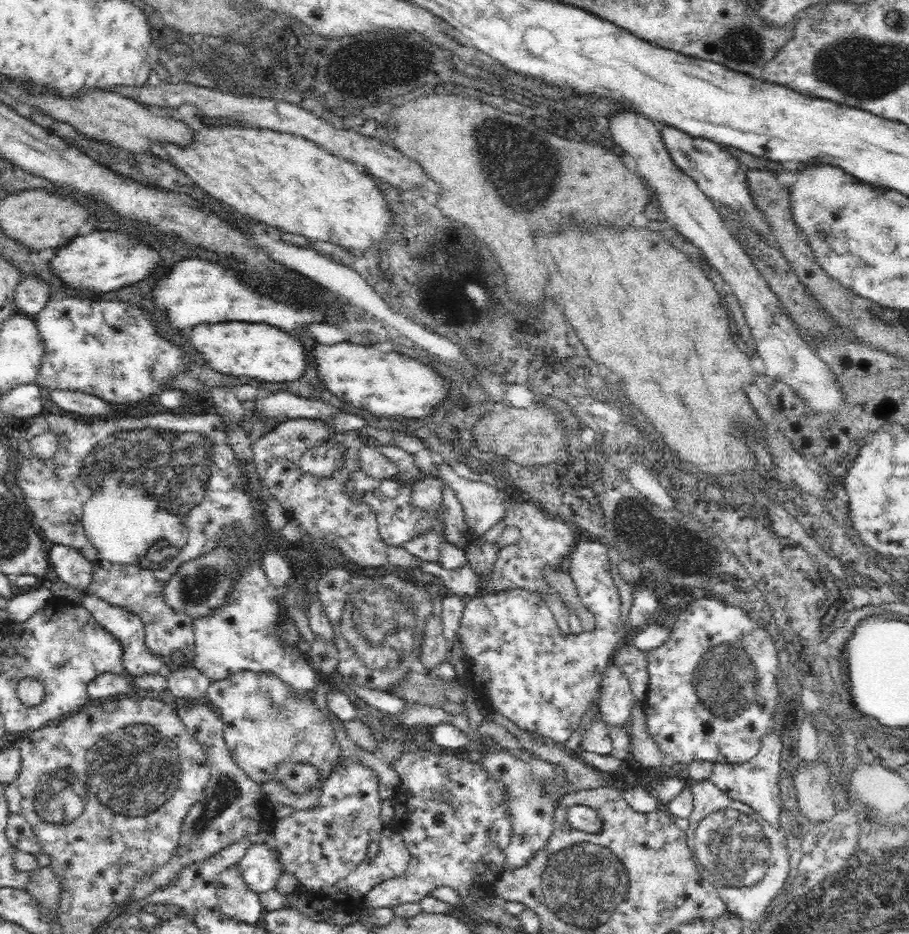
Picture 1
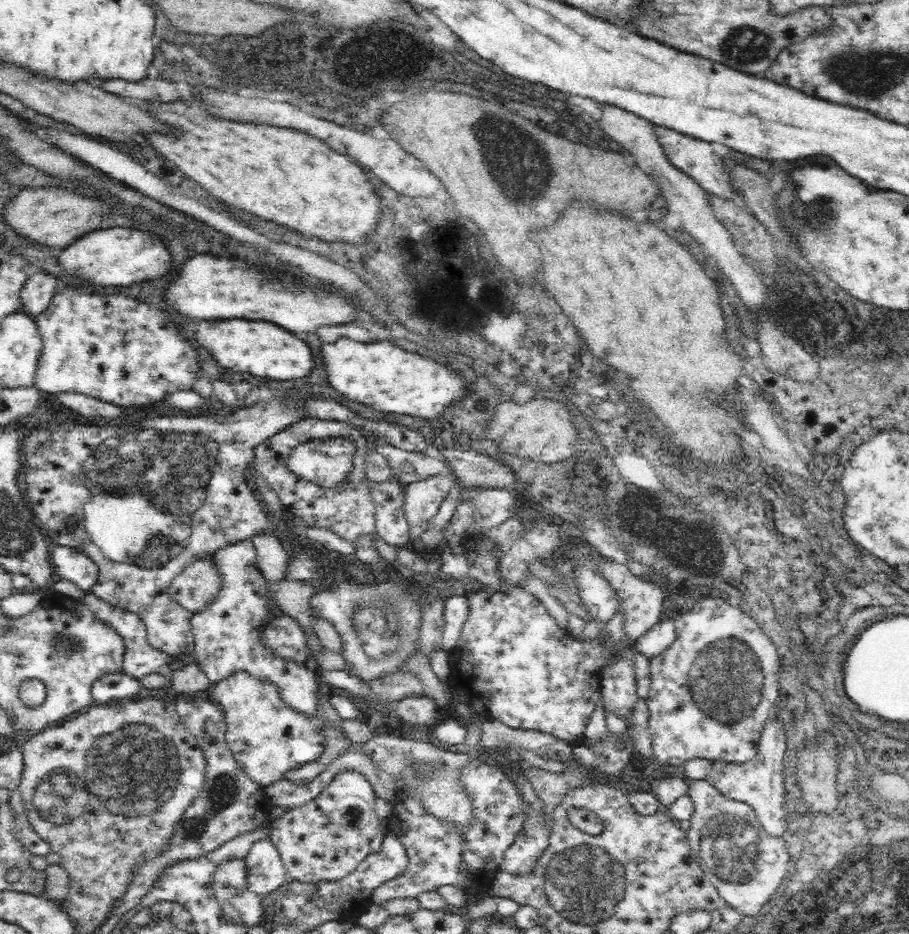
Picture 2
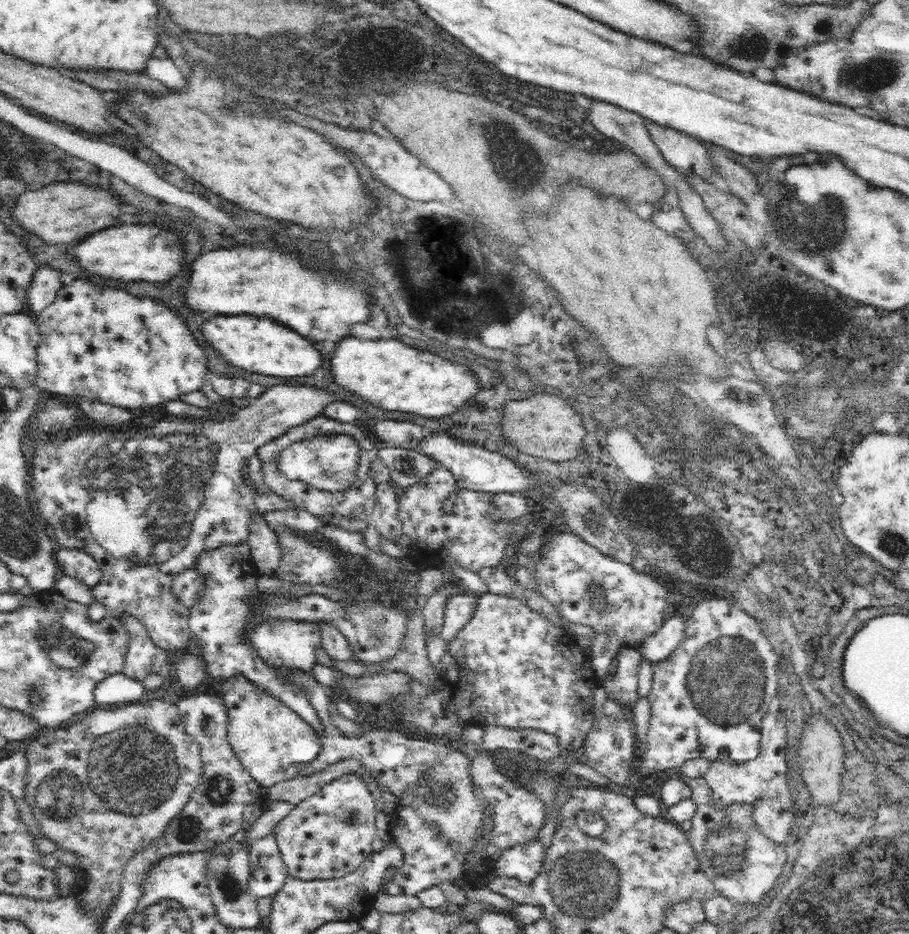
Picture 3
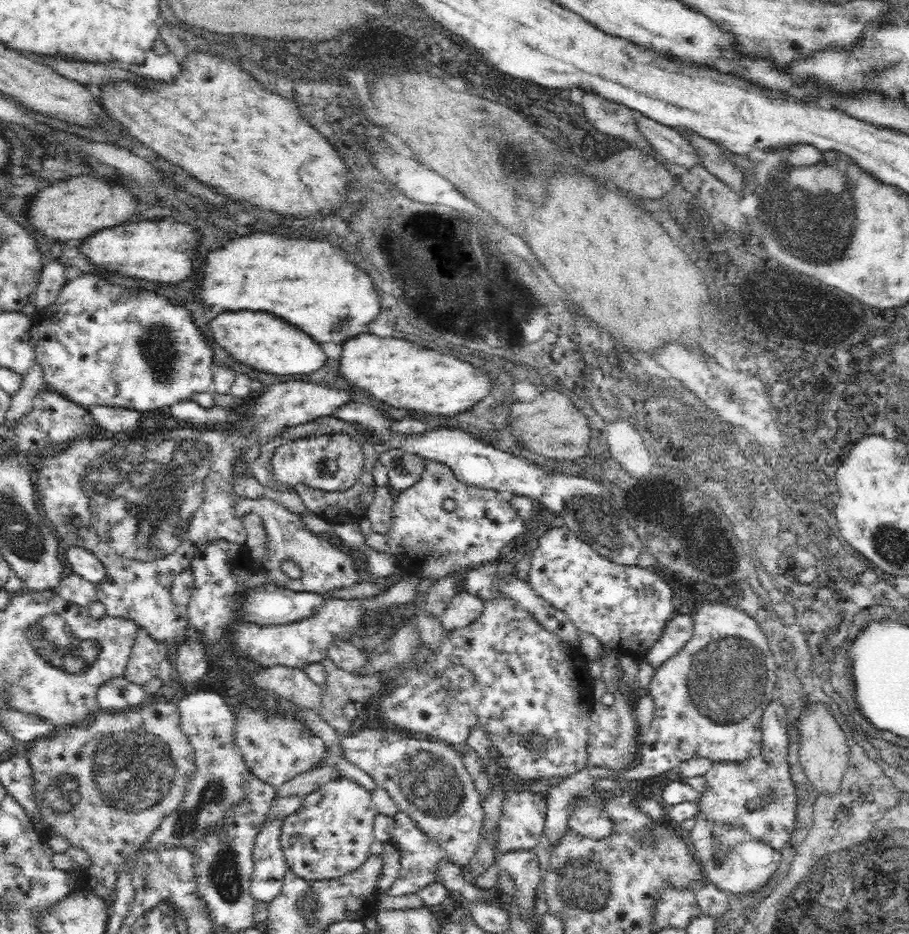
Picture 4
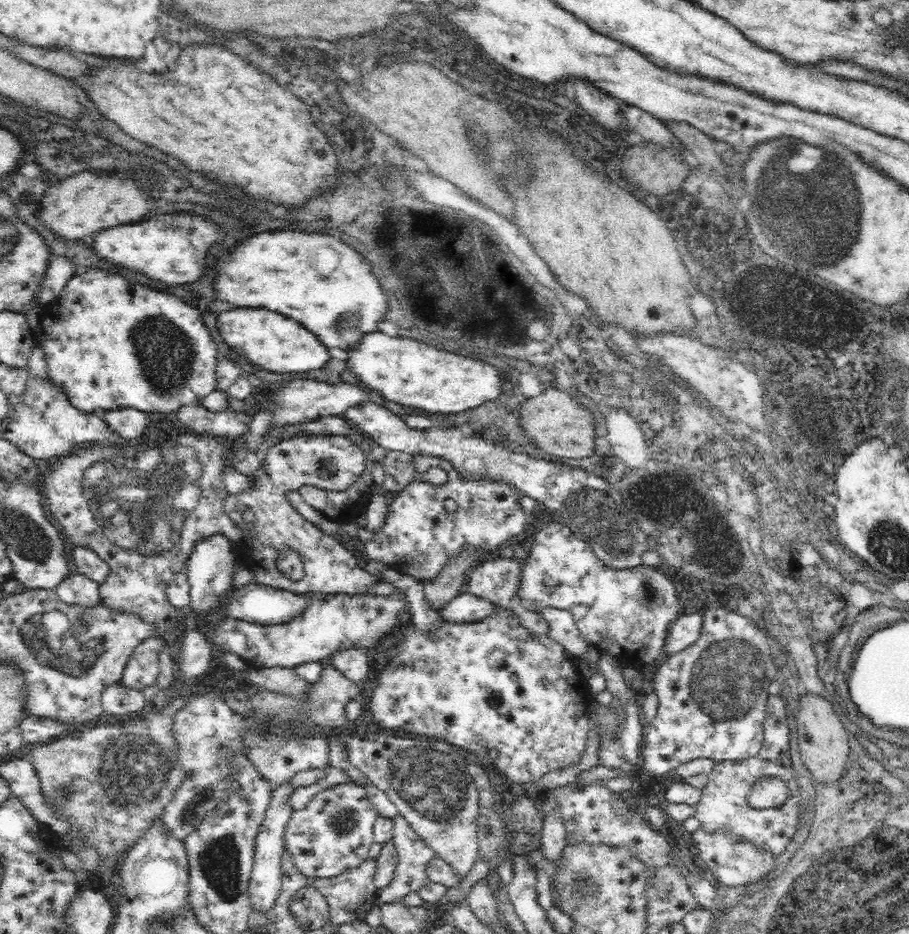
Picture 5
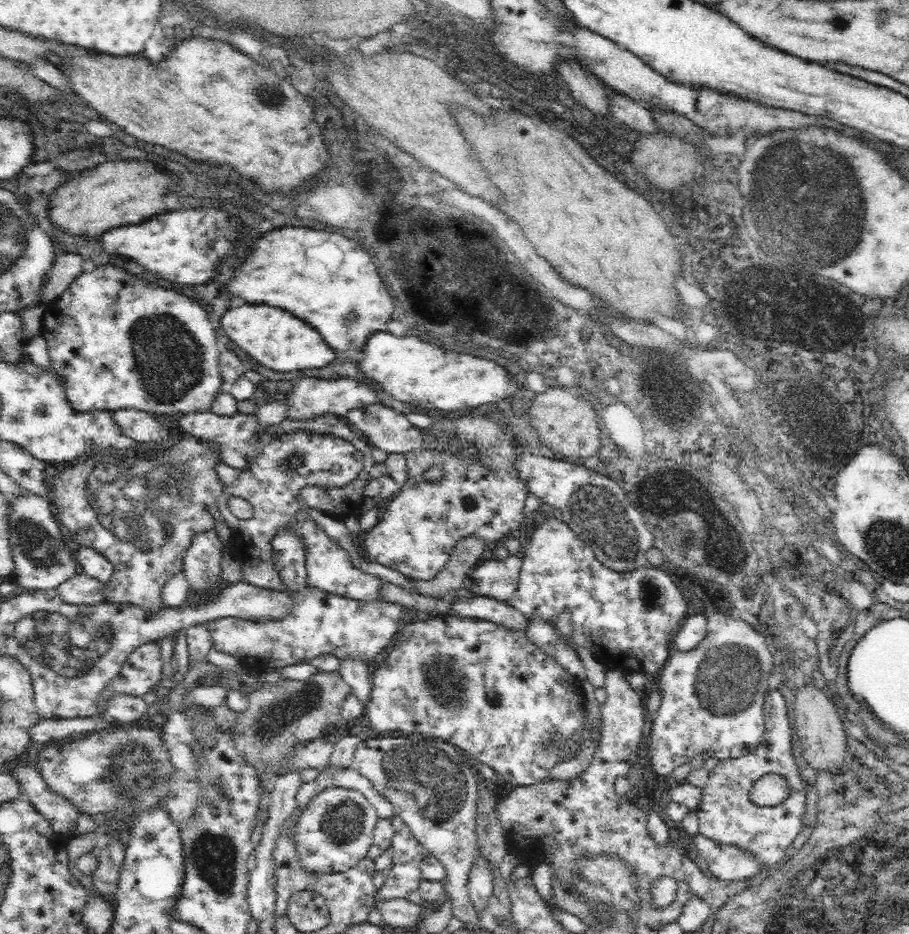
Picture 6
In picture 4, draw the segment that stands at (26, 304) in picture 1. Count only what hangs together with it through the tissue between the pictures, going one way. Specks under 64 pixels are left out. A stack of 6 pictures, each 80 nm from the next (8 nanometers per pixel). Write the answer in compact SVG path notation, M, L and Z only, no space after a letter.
M46 262L38 274L37 290L31 295L32 303L36 305L37 314L53 304L59 292L65 286L65 267L59 262Z

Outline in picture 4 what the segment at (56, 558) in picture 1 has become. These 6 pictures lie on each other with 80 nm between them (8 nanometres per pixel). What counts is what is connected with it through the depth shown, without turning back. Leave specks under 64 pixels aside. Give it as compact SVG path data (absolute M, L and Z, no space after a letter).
M71 545L67 549L62 549L60 553L64 554L66 562L70 564L72 574L82 577L94 586L102 582L104 565L94 557L90 550Z

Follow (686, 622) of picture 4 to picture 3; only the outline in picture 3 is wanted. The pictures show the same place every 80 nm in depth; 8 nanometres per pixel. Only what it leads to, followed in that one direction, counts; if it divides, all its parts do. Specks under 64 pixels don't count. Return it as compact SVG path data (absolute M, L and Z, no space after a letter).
M676 616L663 620L656 632L648 634L637 645L643 658L656 662L656 660L662 660L664 656L670 654L682 638L682 624L683 620Z

